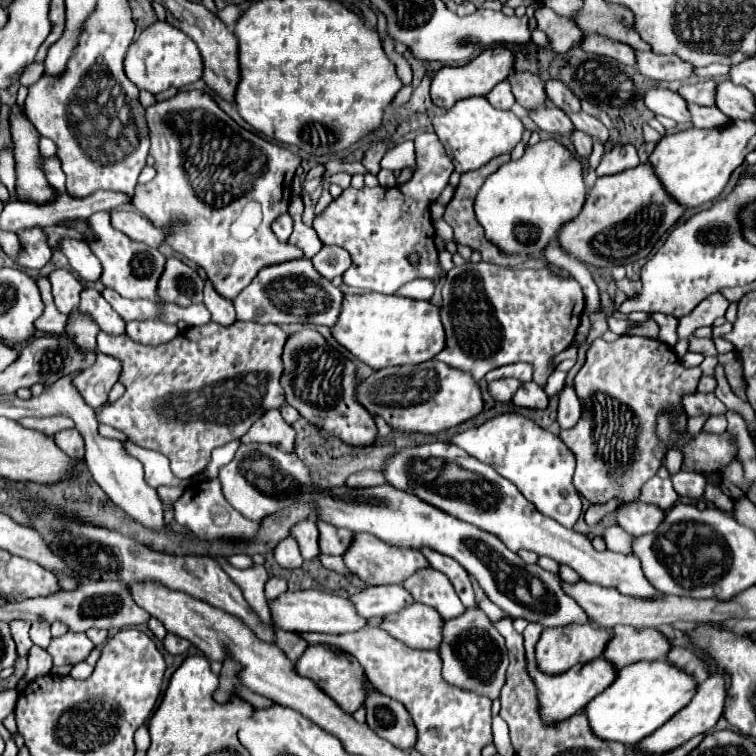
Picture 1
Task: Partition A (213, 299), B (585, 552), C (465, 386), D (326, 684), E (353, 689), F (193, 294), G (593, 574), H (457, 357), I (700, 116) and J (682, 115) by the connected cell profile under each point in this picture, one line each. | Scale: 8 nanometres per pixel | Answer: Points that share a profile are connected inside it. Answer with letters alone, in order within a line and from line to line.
A
B G
C
D E
F
H
I
J

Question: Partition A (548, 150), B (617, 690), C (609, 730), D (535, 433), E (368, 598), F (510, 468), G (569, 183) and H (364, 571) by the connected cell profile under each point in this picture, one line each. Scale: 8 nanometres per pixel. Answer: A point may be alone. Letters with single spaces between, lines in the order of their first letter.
A G
B C
D F
E
H

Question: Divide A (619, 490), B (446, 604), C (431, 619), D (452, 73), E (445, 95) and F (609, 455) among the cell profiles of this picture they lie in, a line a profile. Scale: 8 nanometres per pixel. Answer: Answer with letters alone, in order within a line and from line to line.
A F
B
C
D E

